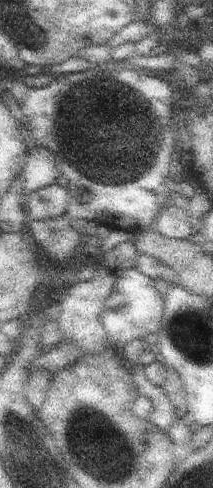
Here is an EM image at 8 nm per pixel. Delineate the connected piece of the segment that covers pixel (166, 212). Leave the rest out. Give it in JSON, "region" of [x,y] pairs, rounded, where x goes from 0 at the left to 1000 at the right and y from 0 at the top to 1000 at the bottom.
{"region":[[[808,414],[756,428],[723,467],[765,484],[808,490],[887,492],[920,477],[897,449],[878,443],[878,432],[822,422]]]}

